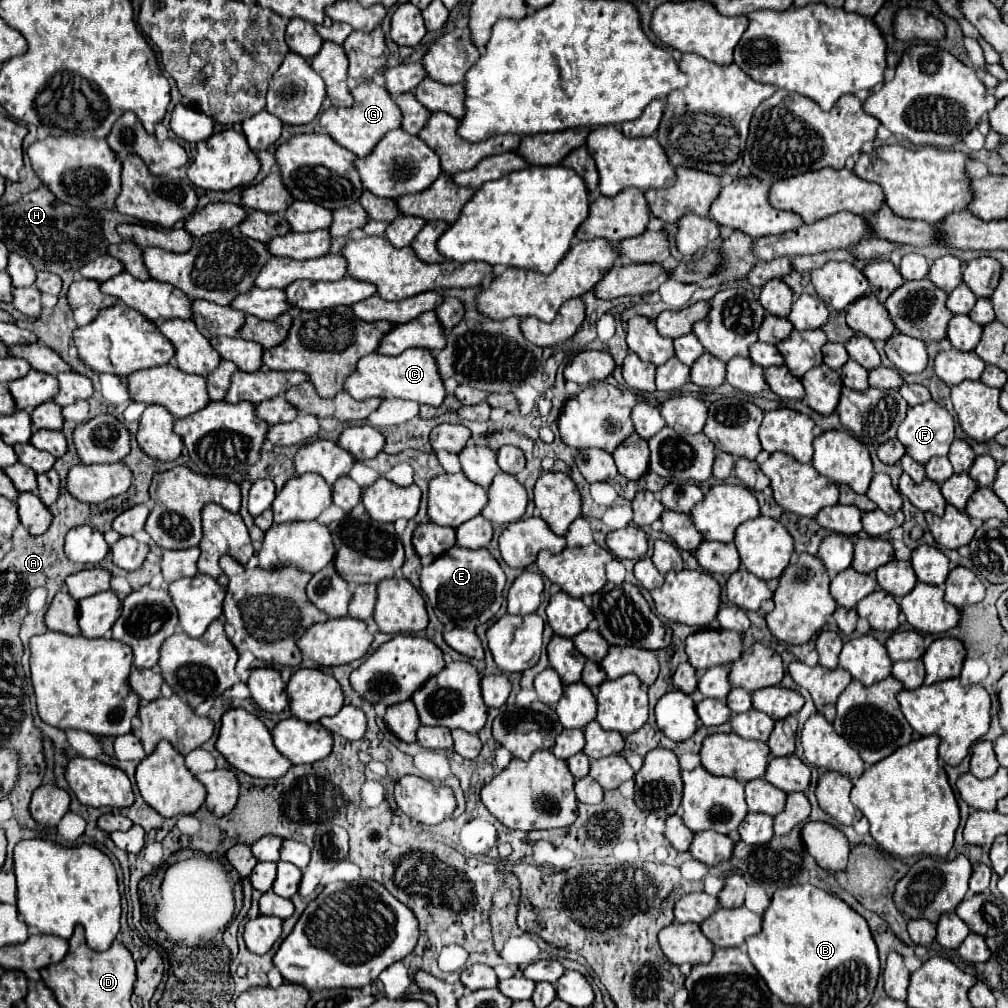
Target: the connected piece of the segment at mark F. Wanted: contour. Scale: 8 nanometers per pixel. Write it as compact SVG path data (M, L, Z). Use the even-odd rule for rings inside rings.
M931 400L907 410L907 418L899 426L897 438L913 460L927 464L935 456L947 456L955 440L953 428L953 416Z

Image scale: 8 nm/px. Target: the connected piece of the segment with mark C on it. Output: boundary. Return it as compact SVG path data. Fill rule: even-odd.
M409 348L399 356L385 356L379 352L367 354L359 360L355 376L347 378L347 392L355 400L367 400L367 398L403 398L403 400L415 400L419 404L429 406L441 406L441 402L447 396L443 378L439 374L439 366L427 348Z

